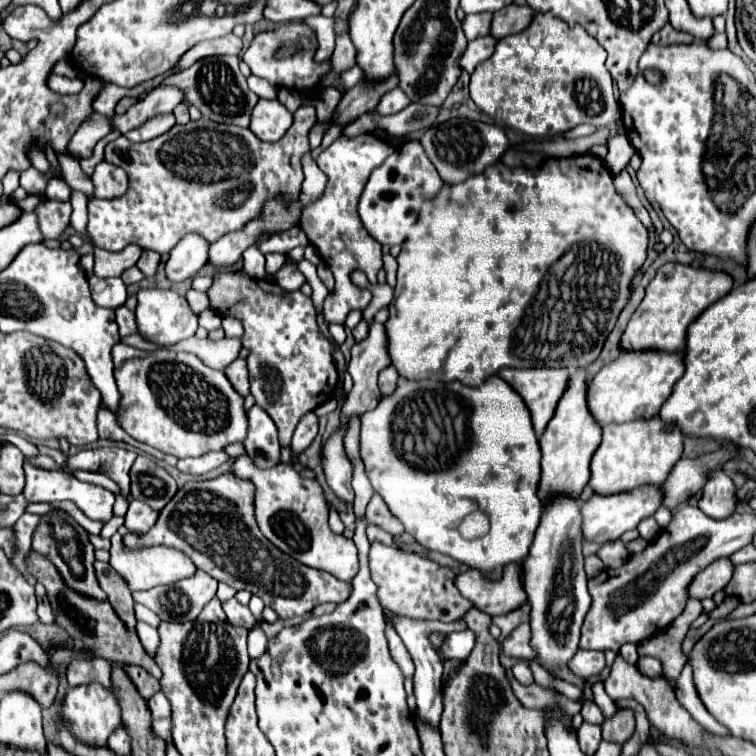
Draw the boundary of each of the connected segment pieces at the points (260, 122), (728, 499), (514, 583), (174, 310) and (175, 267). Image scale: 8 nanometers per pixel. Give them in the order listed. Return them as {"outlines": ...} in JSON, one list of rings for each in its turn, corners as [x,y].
{"outlines":[[[[258,100],[250,130],[264,142],[278,142],[292,126],[292,114],[278,100]]],[[[714,470],[712,474],[708,474],[708,480],[702,488],[702,498],[698,500],[698,508],[706,516],[716,520],[724,520],[734,512],[736,486],[722,470]]],[[[508,564],[504,578],[498,582],[484,580],[478,570],[466,570],[456,576],[456,588],[474,608],[490,616],[508,614],[526,604],[526,594],[520,584],[520,566],[516,564]]],[[[144,288],[136,294],[136,298],[138,298],[138,306],[134,310],[134,316],[136,316],[138,334],[144,340],[156,346],[174,346],[176,342],[194,336],[198,328],[198,318],[190,310],[186,298],[182,298],[180,294],[172,290],[162,290],[162,288]]],[[[188,234],[188,238],[180,240],[174,250],[170,250],[170,260],[166,262],[166,276],[172,282],[182,282],[192,278],[206,262],[208,262],[208,246],[206,238],[200,234]]]]}

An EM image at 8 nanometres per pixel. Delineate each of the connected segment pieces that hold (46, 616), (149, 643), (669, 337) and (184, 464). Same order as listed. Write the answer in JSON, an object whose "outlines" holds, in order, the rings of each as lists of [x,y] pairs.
{"outlines":[[[[36,584],[36,596],[38,596],[38,616],[40,616],[40,622],[52,624],[54,622],[54,614],[52,614],[52,608],[50,608],[50,602],[48,602],[44,586]]],[[[138,620],[138,622],[136,622],[136,634],[138,634],[142,646],[148,650],[148,654],[154,656],[156,646],[158,646],[158,642],[160,642],[160,638],[158,638],[158,630],[152,628],[152,626],[148,626],[146,622],[140,622],[140,620]]],[[[678,262],[664,264],[656,278],[648,284],[646,296],[634,312],[622,336],[624,350],[686,350],[688,326],[716,300],[726,296],[734,286],[734,278],[724,270],[696,268]]],[[[208,452],[200,458],[178,460],[178,470],[186,472],[186,474],[206,474],[206,472],[218,468],[220,464],[224,464],[226,460],[228,460],[226,452]]]]}

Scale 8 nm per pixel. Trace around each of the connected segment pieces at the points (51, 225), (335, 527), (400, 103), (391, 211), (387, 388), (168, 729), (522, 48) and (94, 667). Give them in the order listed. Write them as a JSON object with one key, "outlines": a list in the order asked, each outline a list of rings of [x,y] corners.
{"outlines":[[[[62,202],[51,205],[38,205],[34,210],[38,216],[38,223],[42,228],[42,234],[50,240],[58,240],[64,236],[66,228],[70,226],[70,214],[72,206],[70,202]]],[[[328,504],[328,507],[329,507],[329,526],[331,530],[336,534],[343,534],[345,527],[340,519],[339,513],[331,504]]],[[[394,88],[388,94],[384,94],[376,112],[382,114],[382,116],[388,116],[388,114],[396,114],[396,112],[404,110],[408,104],[410,104],[410,98],[400,88]]],[[[410,140],[408,144],[398,146],[396,152],[372,172],[364,188],[364,194],[358,204],[364,228],[380,244],[402,244],[406,240],[408,230],[416,224],[420,208],[428,200],[432,200],[442,190],[442,186],[442,178],[438,176],[432,162],[428,162],[428,156],[418,140]]],[[[388,366],[384,372],[380,372],[380,392],[382,392],[382,396],[394,394],[396,382],[398,382],[398,374],[392,366]]],[[[164,718],[164,720],[154,720],[152,722],[152,732],[162,738],[166,744],[172,742],[172,720]]],[[[534,14],[532,26],[520,34],[502,38],[496,44],[496,52],[476,66],[470,76],[470,98],[490,118],[500,120],[504,126],[516,128],[528,136],[562,136],[578,124],[606,126],[616,120],[618,100],[614,98],[612,78],[604,66],[606,52],[582,26],[568,26],[554,14]]],[[[94,656],[92,660],[72,660],[66,670],[70,686],[100,682],[102,686],[110,688],[112,686],[110,674],[112,674],[112,664],[100,656]]]]}

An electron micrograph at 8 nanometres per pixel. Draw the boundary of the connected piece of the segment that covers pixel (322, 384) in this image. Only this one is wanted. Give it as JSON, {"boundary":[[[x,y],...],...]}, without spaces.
{"boundary":[[[240,270],[218,272],[206,294],[212,310],[242,322],[244,334],[240,342],[242,348],[250,350],[250,358],[246,358],[250,394],[256,406],[264,408],[274,420],[280,432],[280,446],[290,446],[300,418],[330,400],[338,384],[338,370],[332,358],[336,346],[318,328],[312,298],[300,290],[280,290],[272,280],[248,278]]]}

